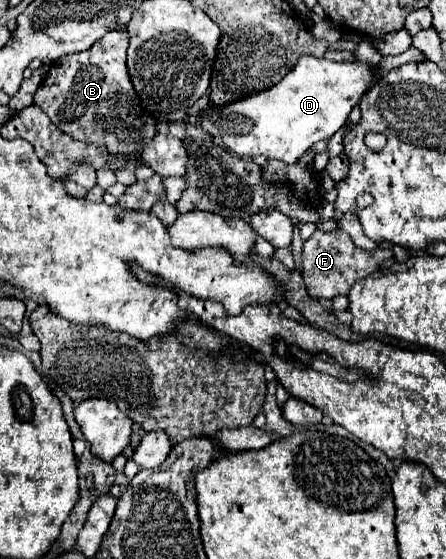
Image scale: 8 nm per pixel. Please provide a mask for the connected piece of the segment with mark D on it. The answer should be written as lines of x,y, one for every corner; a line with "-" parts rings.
303,55
299,59
299,63
273,87
253,93
245,99
227,103
227,105
213,105
209,103
209,107
205,107
203,111
199,111
199,125
203,131
207,131
211,137
223,137
225,139
225,149
237,153
237,155
263,155
267,159
277,159
283,163
297,163
299,157
317,141
321,139
329,139
331,135
335,135
345,119
349,117
351,109
359,103
361,95
365,93
365,89
377,81
375,77
375,69
363,61
353,61
353,63
335,63
329,59
317,59
313,55

